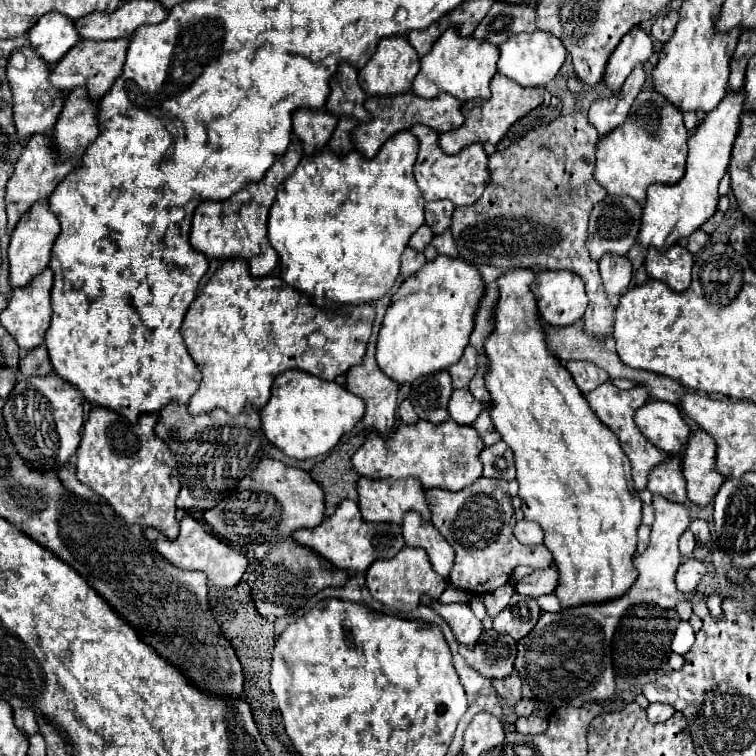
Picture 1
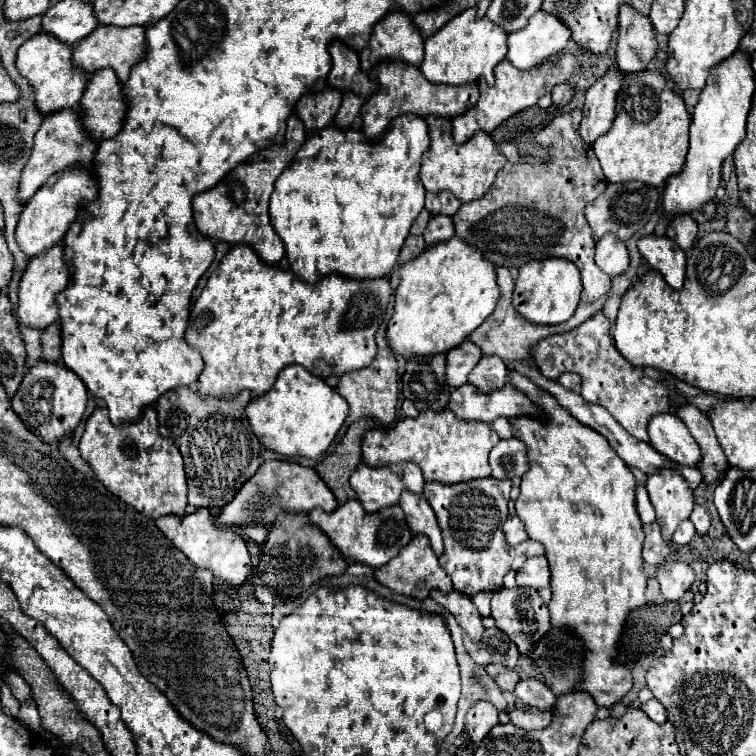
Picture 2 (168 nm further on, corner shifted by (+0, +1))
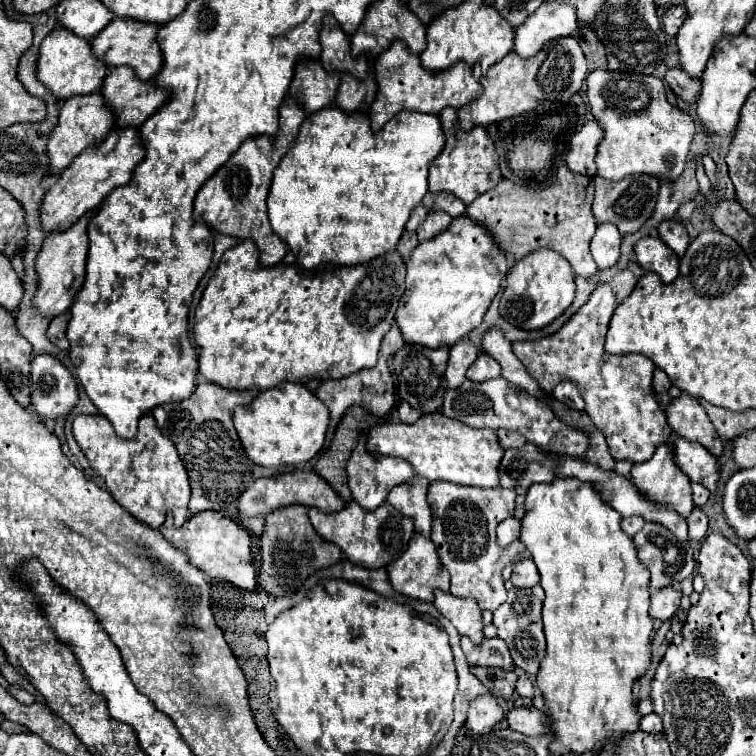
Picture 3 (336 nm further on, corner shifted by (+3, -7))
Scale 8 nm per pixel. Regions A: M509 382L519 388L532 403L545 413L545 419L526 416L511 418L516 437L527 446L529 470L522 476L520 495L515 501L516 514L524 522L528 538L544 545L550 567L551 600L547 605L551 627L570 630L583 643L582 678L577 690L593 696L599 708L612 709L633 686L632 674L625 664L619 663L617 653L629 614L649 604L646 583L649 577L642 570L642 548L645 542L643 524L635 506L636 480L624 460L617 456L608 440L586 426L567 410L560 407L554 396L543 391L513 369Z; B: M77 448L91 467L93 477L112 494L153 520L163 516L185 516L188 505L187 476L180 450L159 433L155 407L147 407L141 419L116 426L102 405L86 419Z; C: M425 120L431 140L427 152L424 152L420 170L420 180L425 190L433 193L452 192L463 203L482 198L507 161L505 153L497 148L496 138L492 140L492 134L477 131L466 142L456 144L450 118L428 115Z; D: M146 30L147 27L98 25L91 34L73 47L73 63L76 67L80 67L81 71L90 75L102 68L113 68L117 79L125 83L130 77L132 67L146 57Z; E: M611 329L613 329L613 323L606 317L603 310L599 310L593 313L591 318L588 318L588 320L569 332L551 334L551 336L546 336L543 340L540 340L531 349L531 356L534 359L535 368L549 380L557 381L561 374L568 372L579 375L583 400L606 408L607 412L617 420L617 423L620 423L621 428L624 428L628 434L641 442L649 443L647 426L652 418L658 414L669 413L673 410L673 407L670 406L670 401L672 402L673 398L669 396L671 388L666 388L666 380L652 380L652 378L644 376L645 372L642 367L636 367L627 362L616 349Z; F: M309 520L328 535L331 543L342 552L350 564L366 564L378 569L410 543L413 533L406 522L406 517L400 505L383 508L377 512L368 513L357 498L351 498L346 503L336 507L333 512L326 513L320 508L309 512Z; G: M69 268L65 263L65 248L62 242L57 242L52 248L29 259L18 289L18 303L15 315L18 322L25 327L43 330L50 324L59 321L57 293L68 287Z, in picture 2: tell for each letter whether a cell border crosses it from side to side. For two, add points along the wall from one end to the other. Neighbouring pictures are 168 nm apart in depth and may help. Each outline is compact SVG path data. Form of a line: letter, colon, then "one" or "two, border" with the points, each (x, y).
A: one
B: one
C: one
D: one
E: one
F: one
G: one

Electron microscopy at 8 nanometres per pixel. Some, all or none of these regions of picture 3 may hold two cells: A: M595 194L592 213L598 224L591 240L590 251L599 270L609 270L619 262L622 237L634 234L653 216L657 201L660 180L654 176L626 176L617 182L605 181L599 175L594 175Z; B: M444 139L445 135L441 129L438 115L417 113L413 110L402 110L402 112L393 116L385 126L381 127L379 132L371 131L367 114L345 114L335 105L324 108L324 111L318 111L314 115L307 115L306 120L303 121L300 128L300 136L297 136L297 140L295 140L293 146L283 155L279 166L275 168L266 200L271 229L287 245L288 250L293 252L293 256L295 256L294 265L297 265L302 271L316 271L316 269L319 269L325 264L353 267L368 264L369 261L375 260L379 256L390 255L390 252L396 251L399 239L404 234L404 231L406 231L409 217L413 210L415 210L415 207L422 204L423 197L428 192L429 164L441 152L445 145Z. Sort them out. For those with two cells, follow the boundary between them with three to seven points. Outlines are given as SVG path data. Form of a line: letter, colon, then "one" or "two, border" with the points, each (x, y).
A: two, border (598, 225), (609, 222), (622, 236)
B: one

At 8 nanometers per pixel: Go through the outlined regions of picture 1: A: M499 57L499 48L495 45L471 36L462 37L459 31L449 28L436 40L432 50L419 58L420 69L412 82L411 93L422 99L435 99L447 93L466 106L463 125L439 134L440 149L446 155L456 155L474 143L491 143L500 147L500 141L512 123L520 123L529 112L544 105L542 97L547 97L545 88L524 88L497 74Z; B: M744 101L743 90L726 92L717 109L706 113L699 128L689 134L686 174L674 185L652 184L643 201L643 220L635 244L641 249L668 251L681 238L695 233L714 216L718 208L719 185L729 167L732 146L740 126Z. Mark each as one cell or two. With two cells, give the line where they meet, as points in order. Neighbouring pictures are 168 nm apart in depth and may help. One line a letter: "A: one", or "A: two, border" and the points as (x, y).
A: two, border (497, 74), (488, 84), (490, 95), (486, 100), (476, 100), (465, 105)
B: one

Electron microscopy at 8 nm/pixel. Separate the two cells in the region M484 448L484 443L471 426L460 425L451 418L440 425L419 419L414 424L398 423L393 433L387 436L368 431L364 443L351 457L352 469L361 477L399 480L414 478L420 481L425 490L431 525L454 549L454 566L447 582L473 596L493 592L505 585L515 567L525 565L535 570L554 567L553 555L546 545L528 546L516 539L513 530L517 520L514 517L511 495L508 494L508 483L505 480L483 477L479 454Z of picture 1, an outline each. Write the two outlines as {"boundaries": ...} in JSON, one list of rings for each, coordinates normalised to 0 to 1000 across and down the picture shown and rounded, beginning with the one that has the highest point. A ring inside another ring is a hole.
{"boundaries":[[[[594,553],[582,562],[554,554],[548,561],[526,560],[517,575],[503,577],[503,573],[487,570],[481,586],[464,604],[466,620],[471,627],[487,634],[552,634],[562,649],[566,647],[587,647],[604,651],[624,642],[632,632],[639,631],[638,612],[634,601],[642,593],[628,567],[619,562],[608,562]]],[[[635,631],[610,649],[566,647],[562,659],[574,696],[601,726],[601,749],[594,766],[595,774],[623,787],[652,783],[673,770],[679,753],[685,749],[722,753],[733,750],[731,734],[722,721],[698,722],[680,708],[681,672],[668,635]]]]}

